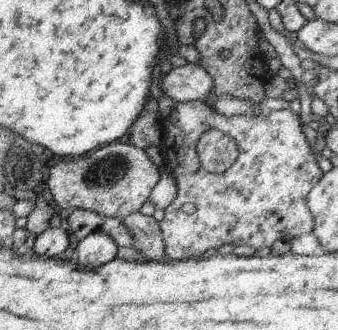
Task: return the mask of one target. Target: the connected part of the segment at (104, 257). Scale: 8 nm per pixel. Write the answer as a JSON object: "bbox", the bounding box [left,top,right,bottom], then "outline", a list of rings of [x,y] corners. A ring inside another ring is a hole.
{"bbox":[74,232,117,268],"outline":[[[92,232],[78,241],[74,261],[85,268],[97,268],[116,258],[117,243],[104,232]]]}

